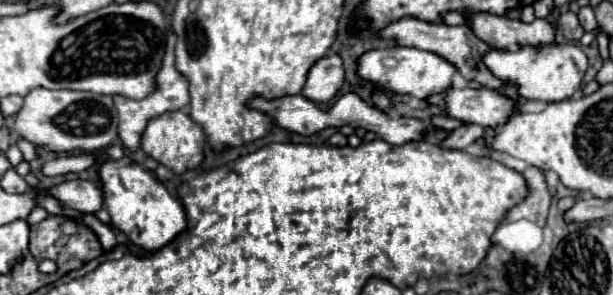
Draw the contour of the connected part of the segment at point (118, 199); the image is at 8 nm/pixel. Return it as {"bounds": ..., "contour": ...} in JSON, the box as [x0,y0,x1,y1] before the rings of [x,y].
{"bounds":[100,157,186,251],"contour":[[[122,157],[118,161],[108,159],[100,165],[100,181],[104,193],[104,207],[110,213],[112,225],[118,227],[134,245],[154,251],[166,245],[174,233],[182,233],[186,229],[186,213],[182,213],[182,205],[174,199],[166,187],[154,177],[152,171],[140,167],[130,157]]]}

